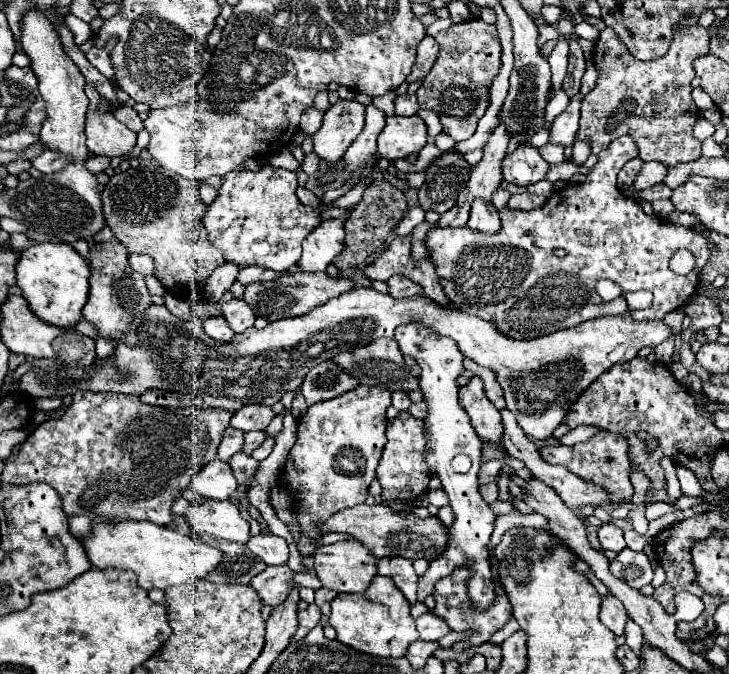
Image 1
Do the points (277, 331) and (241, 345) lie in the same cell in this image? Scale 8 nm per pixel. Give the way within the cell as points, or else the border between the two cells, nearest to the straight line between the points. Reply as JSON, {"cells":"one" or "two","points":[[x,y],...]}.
{"cells":"one","points":[[261,343]]}

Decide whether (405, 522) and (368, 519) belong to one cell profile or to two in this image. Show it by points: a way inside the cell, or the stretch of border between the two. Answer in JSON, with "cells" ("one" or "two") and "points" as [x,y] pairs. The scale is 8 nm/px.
{"cells":"one","points":[[386,522]]}

